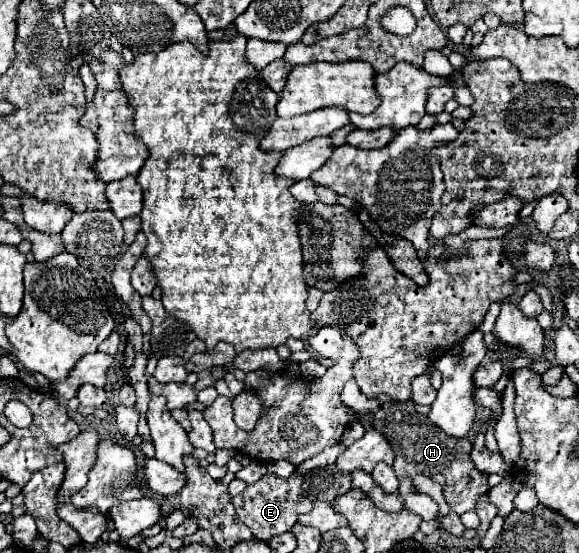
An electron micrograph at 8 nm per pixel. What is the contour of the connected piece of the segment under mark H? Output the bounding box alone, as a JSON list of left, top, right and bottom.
[371,401,489,515]

